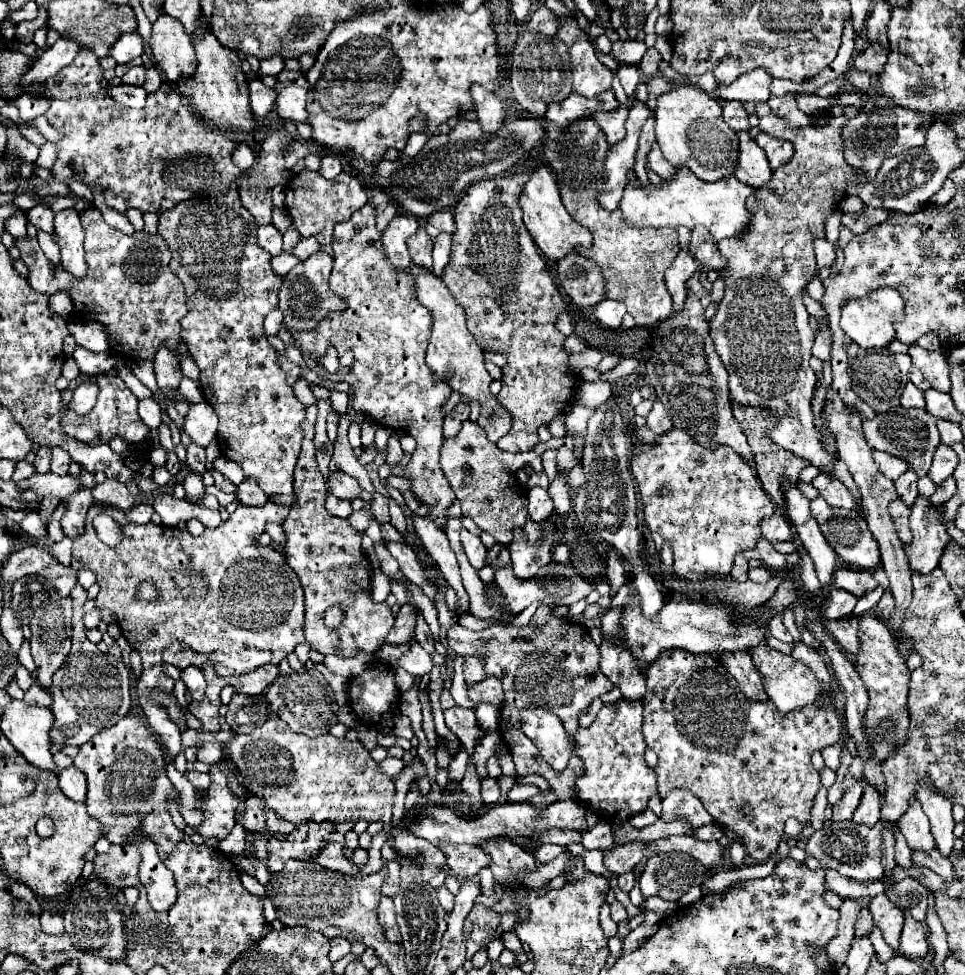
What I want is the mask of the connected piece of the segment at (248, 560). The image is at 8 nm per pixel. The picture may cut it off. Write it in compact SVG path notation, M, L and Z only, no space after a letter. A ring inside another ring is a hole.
M268 501L262 507L238 505L238 509L230 515L228 521L224 521L216 529L204 529L204 533L200 537L192 537L190 533L184 533L176 527L172 529L172 527L156 525L156 523L136 525L136 523L124 521L124 525L122 525L124 537L116 547L104 545L92 527L92 519L104 511L110 513L110 509L102 507L102 505L90 507L90 511L86 515L86 529L82 535L78 535L74 539L74 545L72 545L72 567L74 569L90 569L96 575L98 585L100 585L100 593L96 597L96 607L108 607L112 611L114 623L118 623L118 627L122 629L122 635L128 639L130 647L140 653L140 657L142 657L142 675L138 679L140 705L146 713L146 719L148 719L152 731L160 737L166 751L172 757L176 757L180 751L180 731L176 729L176 725L172 725L168 715L162 709L158 709L158 705L152 705L152 701L146 699L150 687L162 687L166 691L174 689L175 680L162 671L164 647L168 647L174 641L184 641L190 649L208 655L218 677L238 677L242 673L254 671L256 667L260 667L264 663L278 665L288 653L294 651L294 647L298 643L304 643L302 585L281 552L272 547L271 566L264 553L260 554L260 545L258 546L256 542L268 521L284 523L284 519L288 517L290 505L276 505L274 501ZM142 579L152 579L158 585L158 589L164 597L162 605L144 603L134 597L136 585ZM274 579L276 579L276 587L268 587L268 583Z

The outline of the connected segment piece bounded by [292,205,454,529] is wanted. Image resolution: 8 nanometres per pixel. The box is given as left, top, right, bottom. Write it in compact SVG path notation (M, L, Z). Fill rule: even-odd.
M364 205L346 223L336 223L332 249L334 267L330 275L330 289L348 303L340 315L326 315L314 329L292 333L294 343L312 357L316 371L328 373L320 367L320 359L328 347L338 351L340 381L350 385L350 407L370 415L380 426L412 435L416 439L416 455L404 467L406 477L412 479L414 495L430 505L430 517L444 529L446 509L454 501L440 463L438 453L444 443L442 437L442 405L452 389L438 379L424 361L432 315L416 301L412 293L412 275L408 269L394 271L384 257L380 245L380 231L374 225L374 207Z

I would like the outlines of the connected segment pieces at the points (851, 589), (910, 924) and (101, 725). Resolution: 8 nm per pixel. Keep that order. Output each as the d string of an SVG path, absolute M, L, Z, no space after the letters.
M838 569L834 573L834 585L856 597L862 597L864 593L874 591L878 587L870 571L852 571L852 569Z
M904 911L904 915L906 915L906 921L904 921L902 935L900 935L900 947L896 953L904 957L924 957L930 949L926 943L928 927L916 921L908 911Z
M76 585L70 593L72 597L72 651L68 653L68 659L64 661L64 667L56 671L52 679L52 715L54 725L50 729L50 741L54 745L84 745L90 741L96 733L100 733L106 727L116 725L130 709L130 679L128 669L122 659L106 661L106 655L98 651L94 643L86 639L82 615L84 615L84 601L86 601L86 589L82 585Z

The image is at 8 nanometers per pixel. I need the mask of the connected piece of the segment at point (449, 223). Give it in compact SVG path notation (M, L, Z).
M436 211L434 215L428 217L428 223L434 225L438 231L446 231L446 233L454 233L456 231L452 211Z

